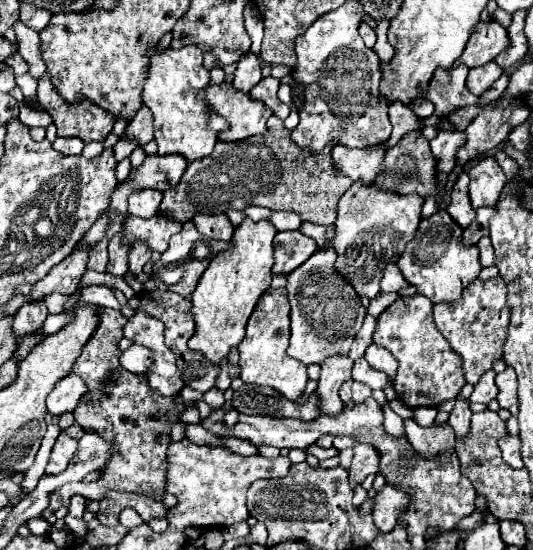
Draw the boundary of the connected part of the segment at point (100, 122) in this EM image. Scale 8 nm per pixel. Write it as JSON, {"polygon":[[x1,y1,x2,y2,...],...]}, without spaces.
{"polygon":[[48,73,38,79,38,101,52,115,58,137,78,137,84,143,104,141,116,121,116,117,108,115,108,111,100,111,88,103,82,103,80,107,68,107,64,99,52,91]]}

